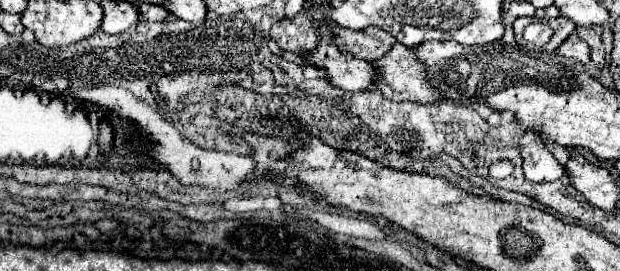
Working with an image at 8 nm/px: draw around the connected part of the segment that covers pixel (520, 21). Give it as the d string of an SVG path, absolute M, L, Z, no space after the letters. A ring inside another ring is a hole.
M532 16L532 18L516 18L516 20L514 20L514 34L516 34L516 42L518 42L518 44L522 44L522 46L526 44L524 38L522 38L522 32L524 32L524 28L526 28L528 24L532 24L532 22L542 22L542 20L538 20L536 16Z

